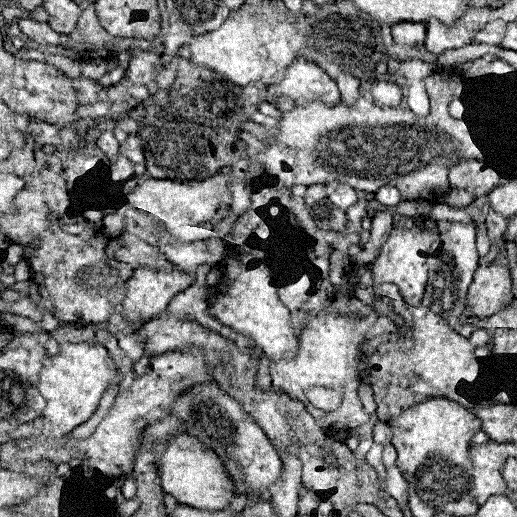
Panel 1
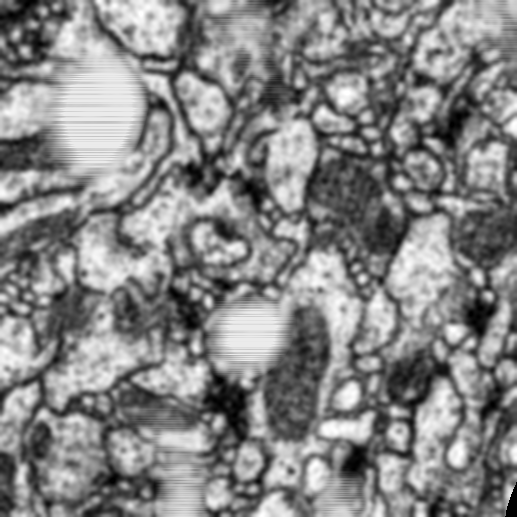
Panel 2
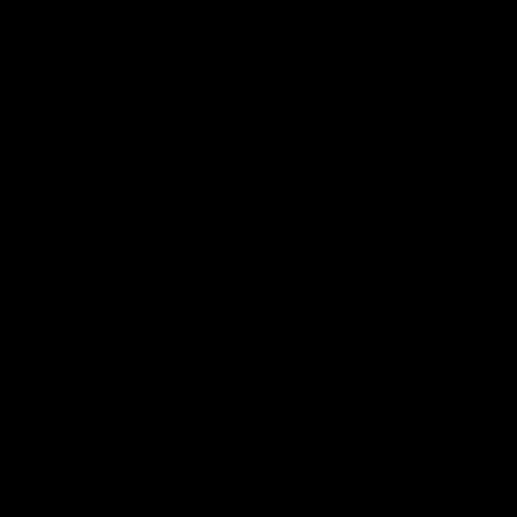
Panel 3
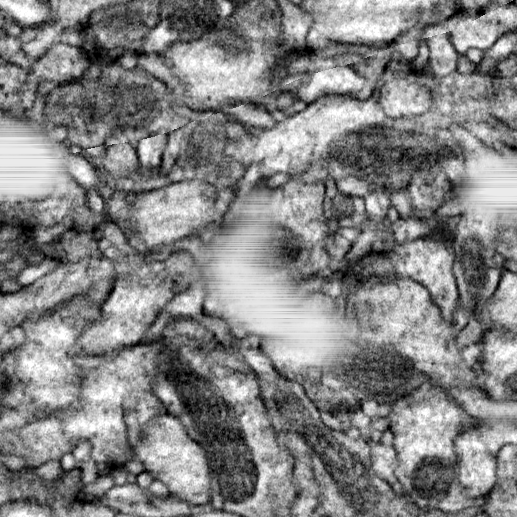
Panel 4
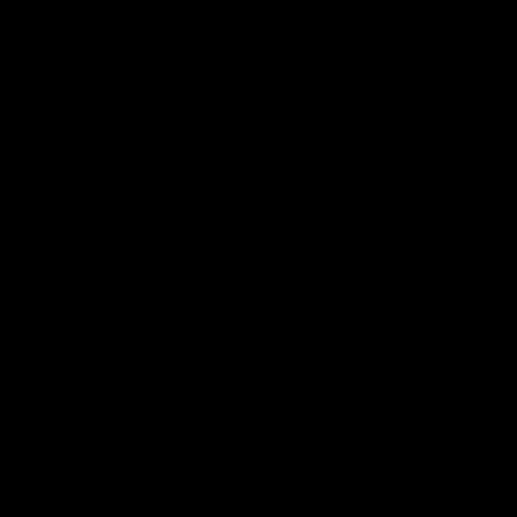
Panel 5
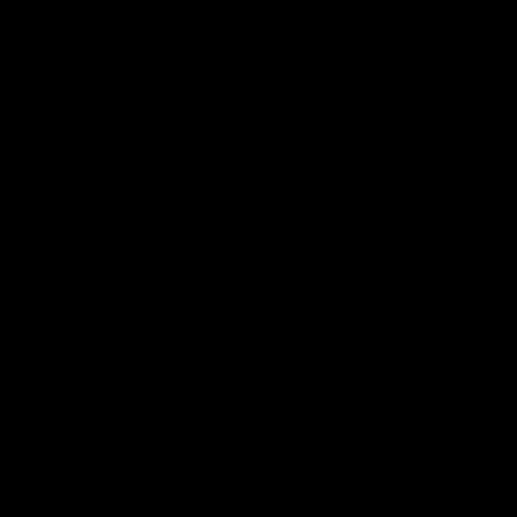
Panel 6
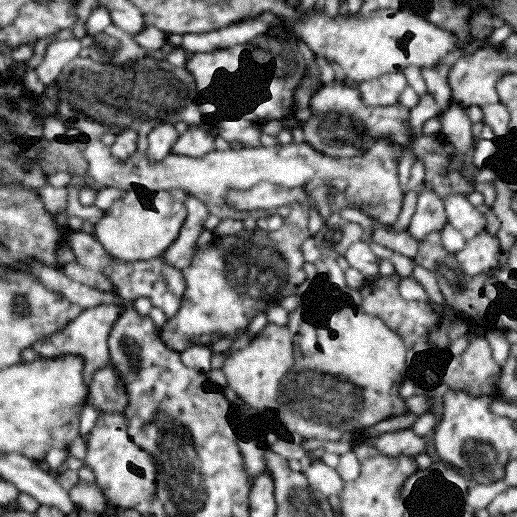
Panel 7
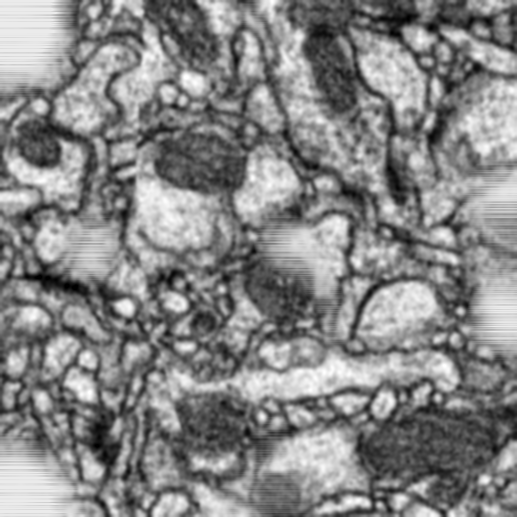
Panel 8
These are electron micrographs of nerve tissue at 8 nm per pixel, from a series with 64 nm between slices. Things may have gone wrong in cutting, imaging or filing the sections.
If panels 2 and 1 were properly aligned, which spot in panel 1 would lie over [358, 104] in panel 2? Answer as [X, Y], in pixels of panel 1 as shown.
[96, 153]

